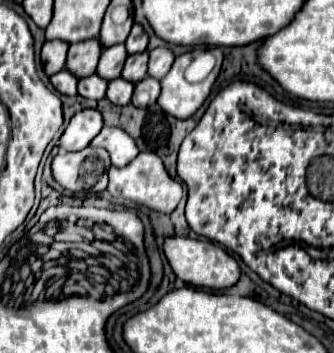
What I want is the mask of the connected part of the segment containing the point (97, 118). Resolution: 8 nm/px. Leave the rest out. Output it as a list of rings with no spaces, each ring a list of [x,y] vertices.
[[[93,108],[81,110],[71,118],[69,126],[65,128],[61,136],[61,144],[69,152],[81,150],[91,144],[91,140],[101,132],[101,128],[103,128],[103,116],[99,110]]]

